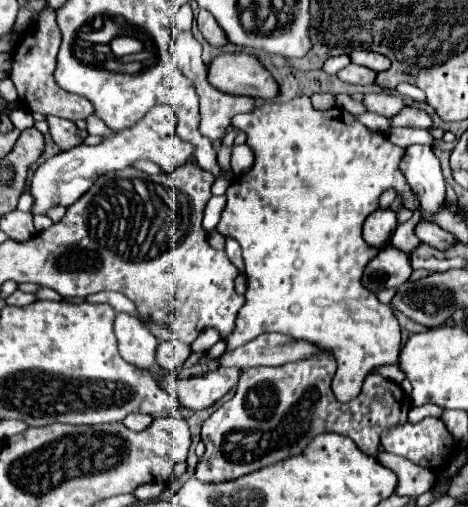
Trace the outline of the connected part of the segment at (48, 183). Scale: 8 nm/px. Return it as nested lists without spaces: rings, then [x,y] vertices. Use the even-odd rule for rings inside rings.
[[[157,106],[147,112],[145,118],[133,128],[117,132],[113,140],[103,140],[97,146],[75,146],[71,150],[65,150],[49,160],[45,160],[31,178],[29,194],[33,196],[33,208],[31,214],[47,214],[49,208],[63,204],[65,208],[71,206],[83,192],[91,188],[91,184],[113,170],[121,170],[125,166],[131,166],[137,160],[151,160],[159,164],[165,172],[173,172],[175,168],[183,166],[187,158],[193,154],[193,146],[183,142],[177,136],[177,112],[171,106]]]

